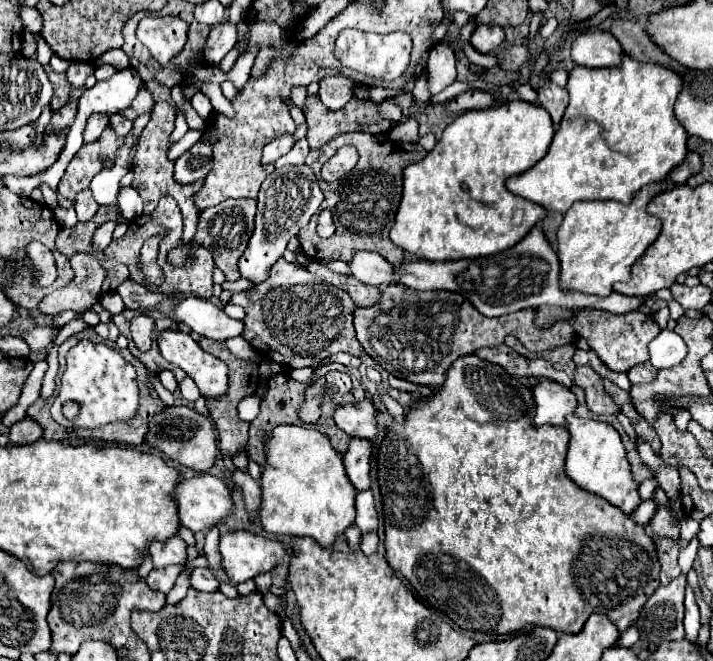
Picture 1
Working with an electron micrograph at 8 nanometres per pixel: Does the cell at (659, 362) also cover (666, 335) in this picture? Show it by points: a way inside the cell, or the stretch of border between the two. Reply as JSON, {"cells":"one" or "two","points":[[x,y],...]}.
{"cells":"one","points":[[664,349]]}

